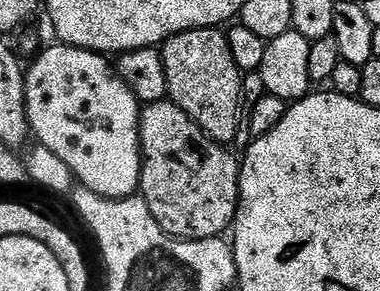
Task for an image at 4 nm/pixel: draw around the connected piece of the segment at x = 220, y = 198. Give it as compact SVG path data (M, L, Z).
M170 98L162 99L156 103L146 104L139 112L139 148L143 154L143 164L141 165L141 177L139 178L139 191L141 197L149 205L149 213L161 225L161 229L166 235L171 235L174 239L217 239L224 234L223 230L230 228L235 221L235 211L239 208L239 168L240 160L230 155L228 148L224 144L217 143L209 138L207 134L194 121L183 112Z

